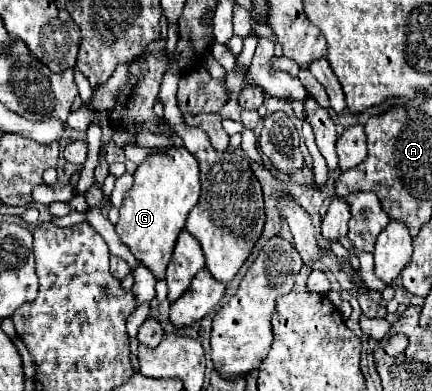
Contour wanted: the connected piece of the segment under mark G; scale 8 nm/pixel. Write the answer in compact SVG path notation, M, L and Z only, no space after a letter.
M173 146L167 154L149 156L143 164L139 164L133 176L135 182L123 200L125 206L121 204L119 208L119 222L115 224L115 230L131 254L149 268L157 280L163 280L175 242L185 230L185 220L191 208L199 200L199 162L189 150Z

